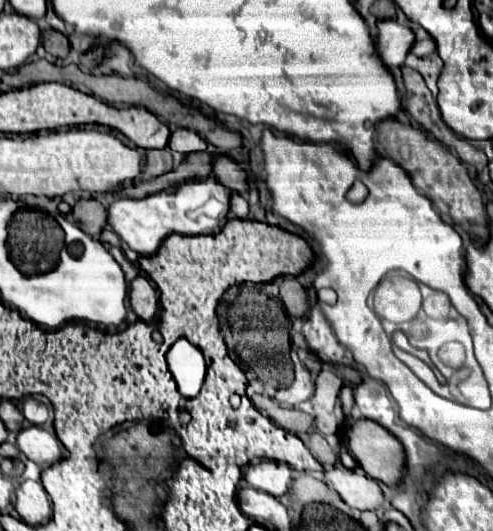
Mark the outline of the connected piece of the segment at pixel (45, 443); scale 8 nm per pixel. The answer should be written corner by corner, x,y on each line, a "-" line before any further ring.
28,425
20,429
16,435
16,447
20,449
20,453
24,453
30,461
38,465
52,465
64,455
58,437
50,435
44,427
38,425

